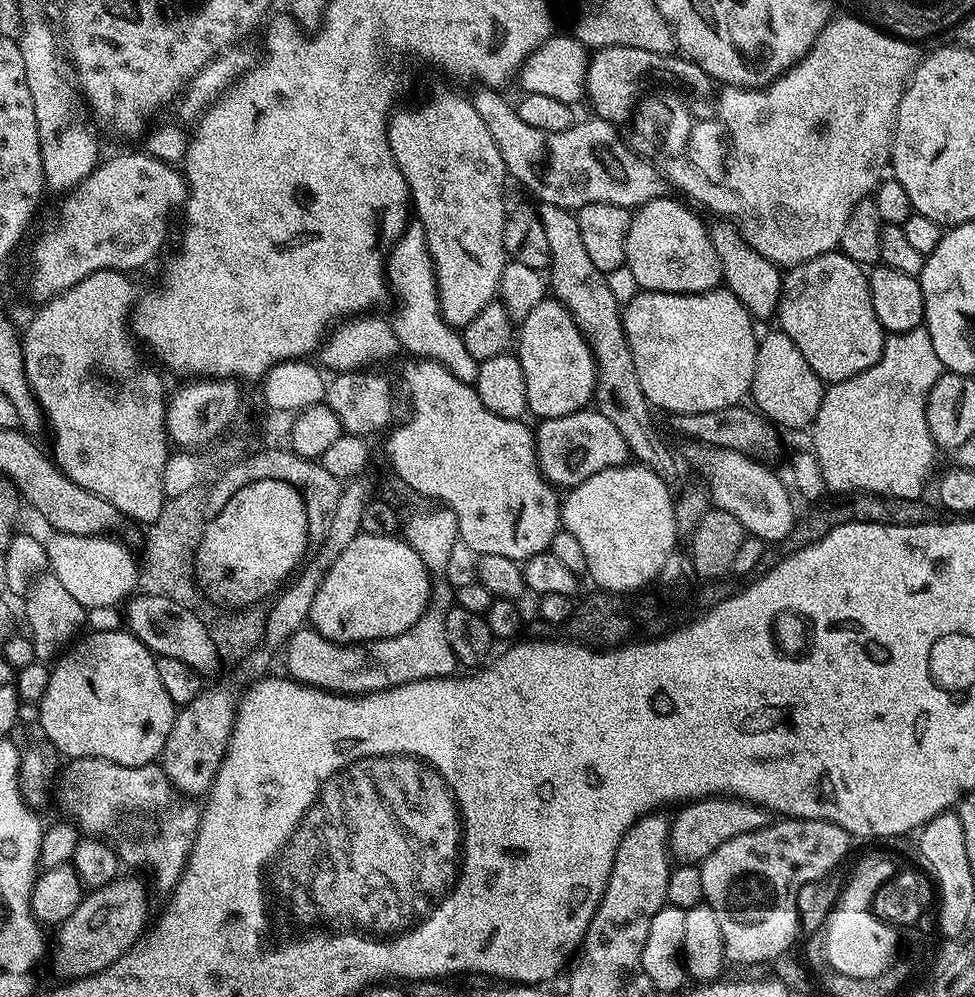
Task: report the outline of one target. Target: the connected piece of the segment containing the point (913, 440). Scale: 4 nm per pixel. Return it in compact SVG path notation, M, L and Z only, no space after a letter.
M920 325L908 332L889 333L882 357L874 366L825 389L822 405L810 429L810 448L819 462L825 487L832 490L831 493L872 492L910 499L923 495L934 454L938 452L926 422L925 406L934 382L943 371L928 329Z

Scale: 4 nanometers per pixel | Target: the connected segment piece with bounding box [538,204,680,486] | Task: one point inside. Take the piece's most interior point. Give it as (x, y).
(574, 280)

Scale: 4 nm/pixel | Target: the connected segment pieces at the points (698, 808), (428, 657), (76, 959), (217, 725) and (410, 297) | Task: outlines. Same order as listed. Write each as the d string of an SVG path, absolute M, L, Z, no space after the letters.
M706 796L702 800L685 803L677 812L680 813L671 819L668 830L668 850L682 864L699 865L710 854L714 854L722 842L730 842L730 838L738 838L738 834L750 834L770 822L769 813L761 805L751 804L749 800L737 800L735 796Z
M428 507L432 508L420 508L417 512L410 513L405 520L403 517L402 520L402 539L416 551L418 558L422 558L422 562L428 568L429 573L435 577L428 609L420 615L418 622L414 622L414 626L410 626L410 630L406 630L402 634L367 644L335 644L326 638L322 638L322 634L318 634L315 628L311 626L299 628L288 639L282 652L284 664L288 667L286 672L291 679L298 681L299 684L308 684L312 688L321 688L327 692L338 692L341 696L364 696L367 692L381 692L387 688L402 686L410 682L442 678L453 675L457 671L456 655L446 639L445 622L448 609L454 602L454 588L451 582L449 584L444 577L440 576L447 570L454 548L457 548L459 543L457 518L453 511L443 507Z
M117 875L106 886L93 888L81 899L80 905L55 929L56 945L51 945L50 960L56 972L65 981L81 980L87 976L96 976L106 966L118 962L126 950L144 932L148 920L149 885L139 880L139 875Z
M205 687L198 698L194 698L194 702L183 705L177 711L174 726L170 726L170 734L164 743L164 751L158 757L158 763L179 795L203 797L211 788L220 769L224 751L228 749L230 734L236 721L237 703L237 693L232 693L230 689Z
M419 222L409 223L404 233L396 240L392 251L386 257L386 283L391 295L400 303L400 313L391 317L390 323L398 338L401 349L415 354L422 360L438 362L454 378L475 385L480 365L466 351L464 337L457 329L450 327L442 318L436 293L436 271L426 246L424 231Z

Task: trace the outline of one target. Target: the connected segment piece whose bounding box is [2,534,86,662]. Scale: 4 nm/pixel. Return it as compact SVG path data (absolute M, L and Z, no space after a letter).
M13 535L10 546L3 555L4 580L11 594L21 598L28 637L34 646L37 661L57 659L80 634L86 608L65 589L51 569L45 547L36 544L30 536Z

